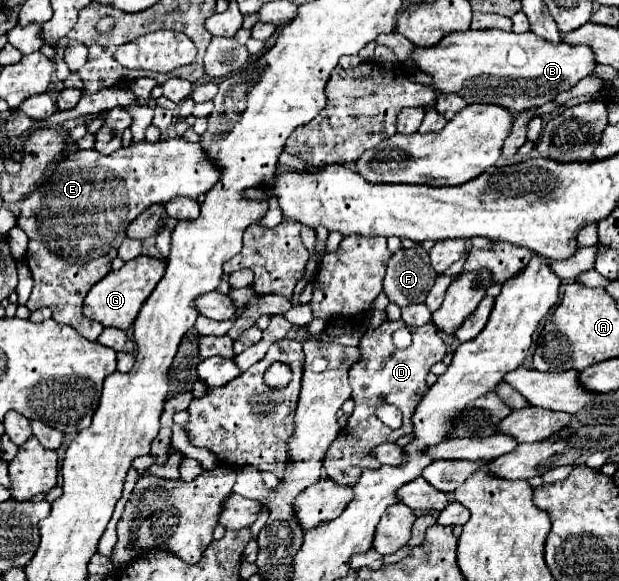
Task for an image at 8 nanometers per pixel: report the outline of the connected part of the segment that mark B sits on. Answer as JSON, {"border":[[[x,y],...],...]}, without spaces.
{"border":[[[502,30],[450,32],[436,46],[414,46],[410,60],[432,78],[434,90],[468,96],[468,104],[496,102],[510,108],[514,114],[532,106],[542,106],[558,92],[570,90],[578,80],[590,76],[596,64],[594,52],[586,44],[570,46],[562,42],[554,46],[532,32],[514,34]]]}

